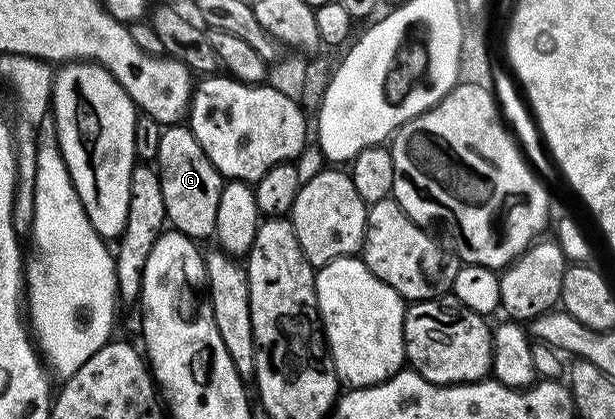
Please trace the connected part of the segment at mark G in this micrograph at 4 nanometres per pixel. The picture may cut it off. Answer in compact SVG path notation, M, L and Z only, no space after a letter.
M176 123L163 129L157 168L161 179L161 195L165 195L165 211L170 228L199 243L203 243L206 237L214 238L217 227L217 203L221 203L221 191L225 184L225 178L219 168L209 159L209 155L205 155L201 143L197 143L193 131L186 124Z

